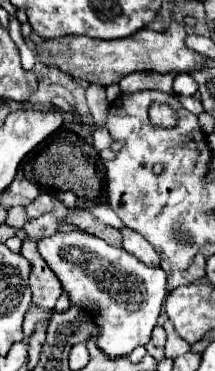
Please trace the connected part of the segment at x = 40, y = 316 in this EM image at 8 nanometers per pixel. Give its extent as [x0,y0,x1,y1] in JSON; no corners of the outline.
[23,306,51,336]

